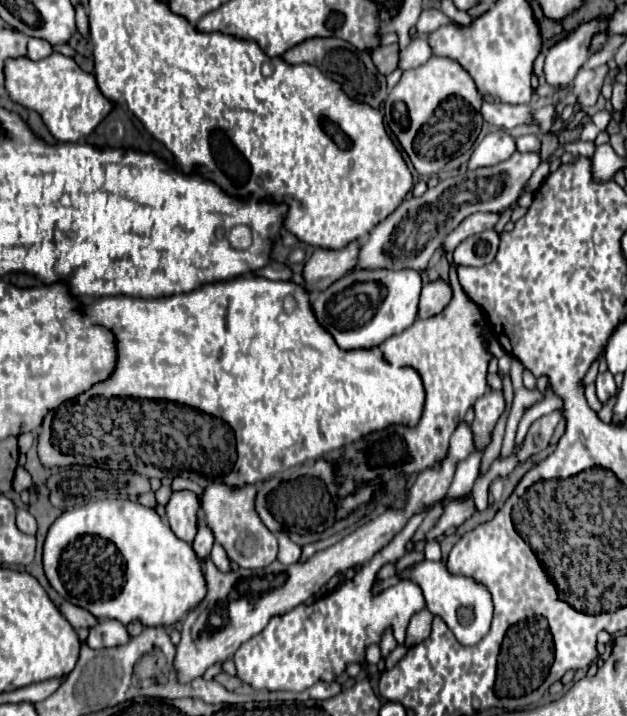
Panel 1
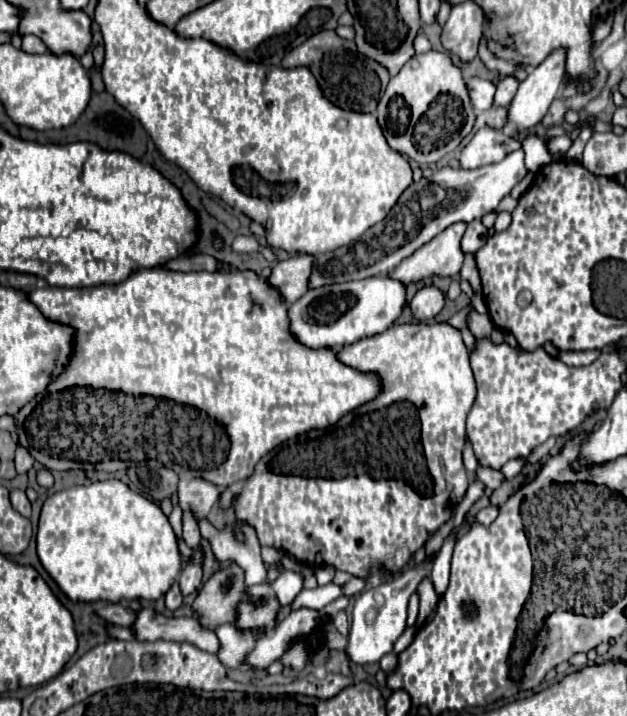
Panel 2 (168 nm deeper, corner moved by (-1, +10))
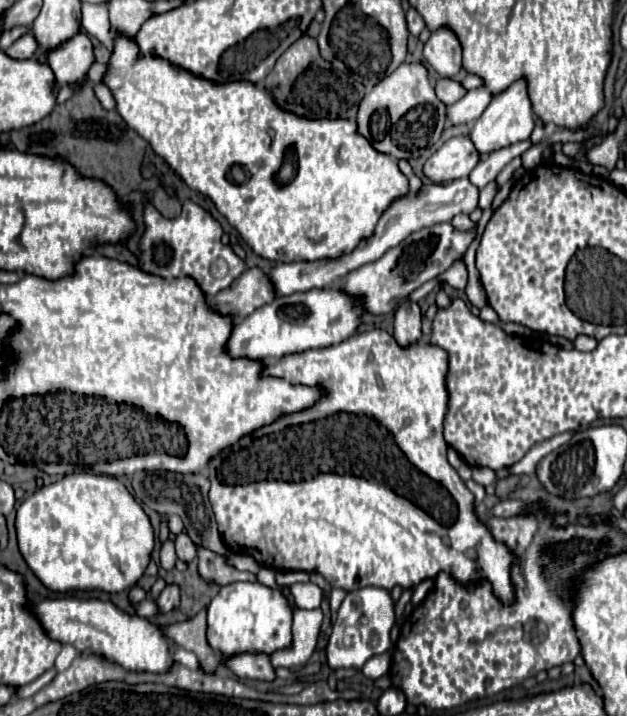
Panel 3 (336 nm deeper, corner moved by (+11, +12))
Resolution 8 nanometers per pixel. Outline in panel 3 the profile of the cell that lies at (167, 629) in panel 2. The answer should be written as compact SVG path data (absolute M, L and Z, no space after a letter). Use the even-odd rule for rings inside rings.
M240 654L228 658L226 666L238 678L254 678L254 680L276 680L276 670L270 664L270 658L264 654Z

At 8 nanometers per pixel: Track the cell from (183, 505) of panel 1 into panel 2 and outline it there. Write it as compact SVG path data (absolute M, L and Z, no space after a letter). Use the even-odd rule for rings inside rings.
M184 510L184 512L182 512L182 524L184 524L184 534L182 534L184 542L186 542L190 548L196 548L196 546L200 544L202 536L200 536L200 532L198 532L198 522L196 522L192 510Z

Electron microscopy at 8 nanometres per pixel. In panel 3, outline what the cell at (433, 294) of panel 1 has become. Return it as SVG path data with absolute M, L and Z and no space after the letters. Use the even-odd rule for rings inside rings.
M402 302L400 308L396 310L394 318L394 338L402 348L408 348L416 342L422 340L422 330L420 330L420 308L414 302Z

